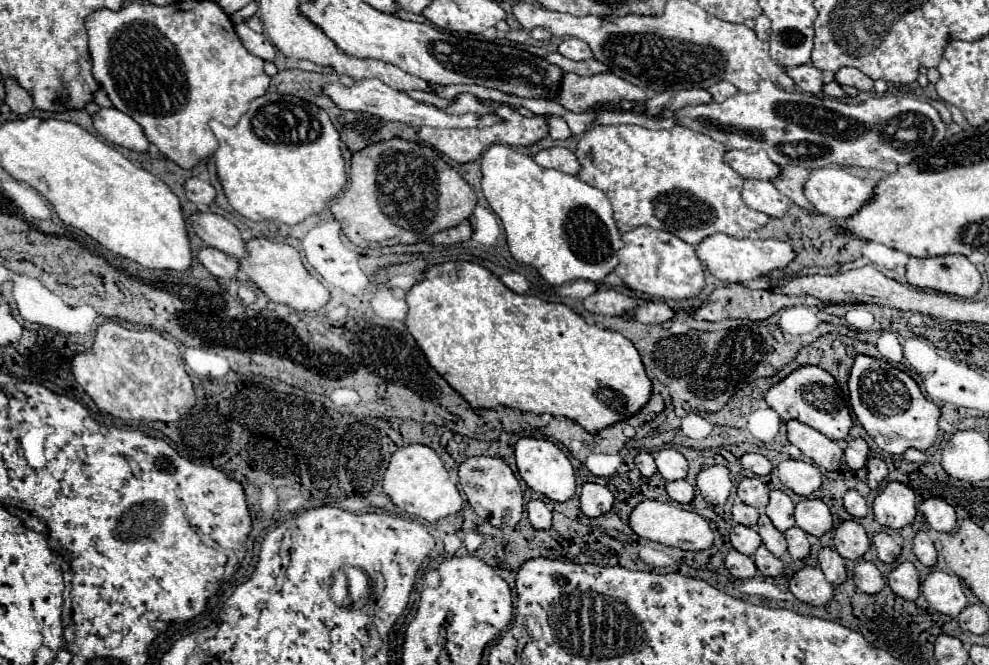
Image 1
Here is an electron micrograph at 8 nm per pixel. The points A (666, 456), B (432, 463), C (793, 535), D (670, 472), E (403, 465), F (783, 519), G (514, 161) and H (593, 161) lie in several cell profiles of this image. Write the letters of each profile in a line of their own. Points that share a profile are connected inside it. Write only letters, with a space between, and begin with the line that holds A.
A D
B E
C
F
G
H

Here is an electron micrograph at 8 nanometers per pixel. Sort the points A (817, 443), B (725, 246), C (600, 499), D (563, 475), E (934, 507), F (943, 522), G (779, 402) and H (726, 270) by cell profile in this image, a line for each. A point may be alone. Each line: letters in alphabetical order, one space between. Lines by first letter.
A
B H
C
D
E F
G

